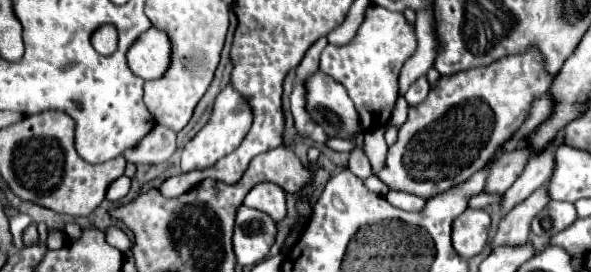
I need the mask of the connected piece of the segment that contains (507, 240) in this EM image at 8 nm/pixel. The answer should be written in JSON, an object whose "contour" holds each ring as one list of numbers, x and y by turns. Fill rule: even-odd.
{"contour":[[545,182,541,188,537,188,525,202,517,204,501,220,499,230,497,230,497,236,493,240,493,248,497,248,497,246,519,246,519,244,525,244,527,242,531,220,551,200,549,198,549,192,547,192,547,186,549,186,549,182]]}

